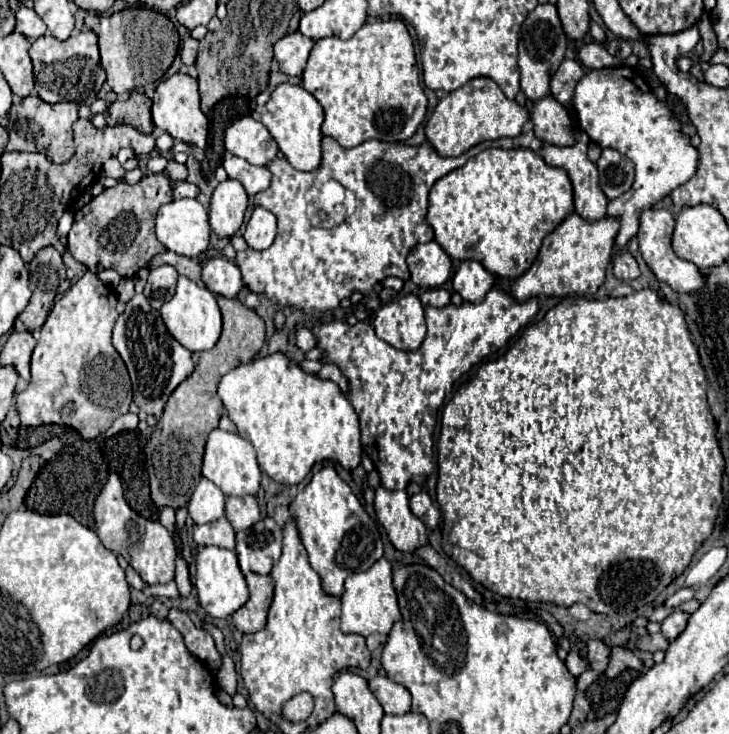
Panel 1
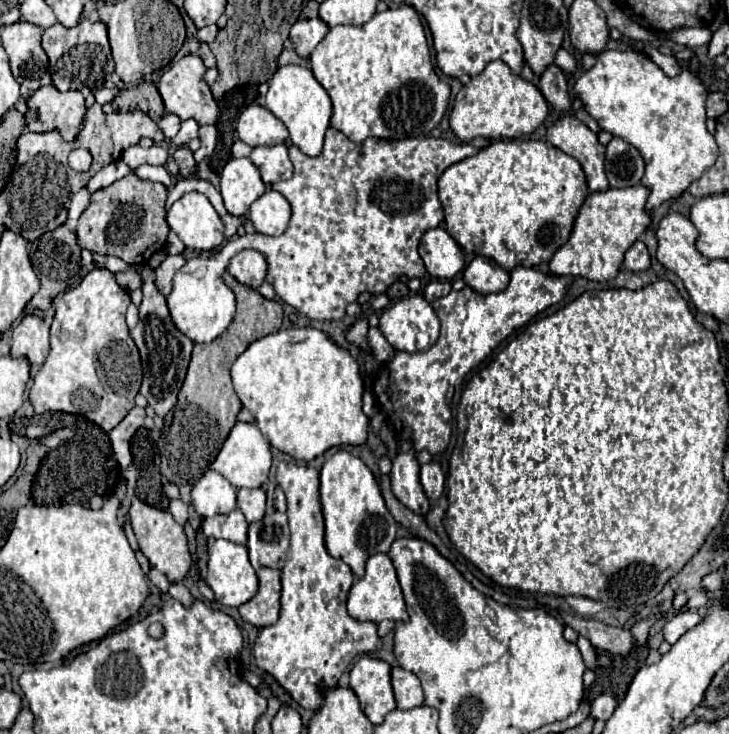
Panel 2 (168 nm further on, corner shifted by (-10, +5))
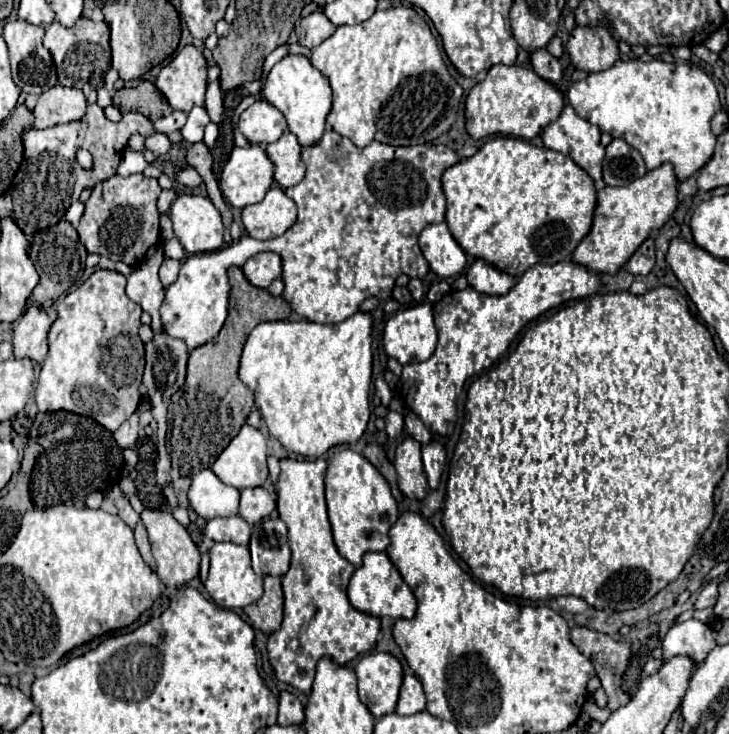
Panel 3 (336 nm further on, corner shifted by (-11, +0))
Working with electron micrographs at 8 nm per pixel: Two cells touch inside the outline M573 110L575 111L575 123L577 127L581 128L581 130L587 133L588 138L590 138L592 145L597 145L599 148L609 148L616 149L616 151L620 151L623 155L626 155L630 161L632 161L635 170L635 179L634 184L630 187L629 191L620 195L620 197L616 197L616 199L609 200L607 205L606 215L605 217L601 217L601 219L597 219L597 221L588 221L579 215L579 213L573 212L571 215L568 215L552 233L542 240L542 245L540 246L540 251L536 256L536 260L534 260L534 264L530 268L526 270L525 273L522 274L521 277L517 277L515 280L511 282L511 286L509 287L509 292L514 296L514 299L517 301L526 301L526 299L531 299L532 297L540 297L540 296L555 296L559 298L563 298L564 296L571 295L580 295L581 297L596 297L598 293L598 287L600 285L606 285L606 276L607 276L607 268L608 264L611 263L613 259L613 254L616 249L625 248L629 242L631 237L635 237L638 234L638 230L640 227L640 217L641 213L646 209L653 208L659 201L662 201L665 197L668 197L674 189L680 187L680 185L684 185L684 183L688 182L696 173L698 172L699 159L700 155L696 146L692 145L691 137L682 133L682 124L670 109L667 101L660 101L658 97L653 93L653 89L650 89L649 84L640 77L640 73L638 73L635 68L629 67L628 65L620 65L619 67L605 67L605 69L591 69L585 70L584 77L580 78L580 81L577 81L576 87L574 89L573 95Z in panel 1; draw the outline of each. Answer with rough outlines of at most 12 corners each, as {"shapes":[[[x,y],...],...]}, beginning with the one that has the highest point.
{"shapes":[[[628,65],[585,70],[577,127],[634,165],[609,200],[615,248],[700,159],[667,101]],[[573,212],[511,282],[517,301],[596,297],[619,218]]]}

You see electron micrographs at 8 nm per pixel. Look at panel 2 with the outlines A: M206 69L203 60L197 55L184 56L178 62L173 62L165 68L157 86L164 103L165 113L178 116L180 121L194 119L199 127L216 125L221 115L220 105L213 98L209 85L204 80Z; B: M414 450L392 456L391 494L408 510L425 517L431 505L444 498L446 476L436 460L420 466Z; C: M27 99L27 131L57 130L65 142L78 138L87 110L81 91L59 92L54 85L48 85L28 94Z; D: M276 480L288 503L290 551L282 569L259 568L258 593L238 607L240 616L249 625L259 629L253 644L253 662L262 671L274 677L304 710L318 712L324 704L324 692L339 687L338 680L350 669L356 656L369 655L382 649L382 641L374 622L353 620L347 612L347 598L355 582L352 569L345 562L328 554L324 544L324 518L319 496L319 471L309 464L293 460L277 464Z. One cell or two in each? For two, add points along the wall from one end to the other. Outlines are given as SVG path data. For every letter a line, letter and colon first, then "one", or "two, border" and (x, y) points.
A: one
B: two, border (421, 466), (419, 469), (419, 484), (431, 504)
C: one
D: two, border (281, 569), (278, 618), (270, 625), (259, 629)

